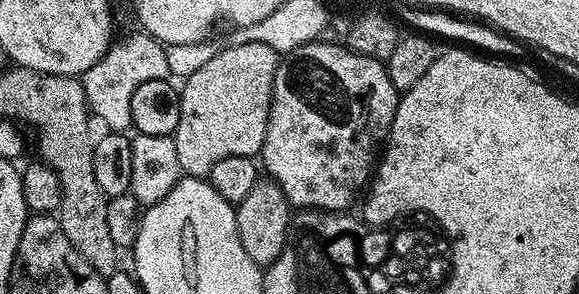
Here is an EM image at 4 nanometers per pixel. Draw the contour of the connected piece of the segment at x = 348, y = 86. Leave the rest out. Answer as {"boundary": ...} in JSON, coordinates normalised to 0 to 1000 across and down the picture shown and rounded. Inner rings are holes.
{"boundary":[[[551,133],[516,156],[480,214],[461,469],[447,544],[456,582],[458,571],[465,582],[459,585],[463,609],[485,636],[508,711],[556,707],[561,721],[592,721],[608,711],[617,650],[623,636],[625,650],[646,595],[655,520],[682,401],[689,316],[660,207],[623,190],[594,146],[561,146],[560,133]]]}

